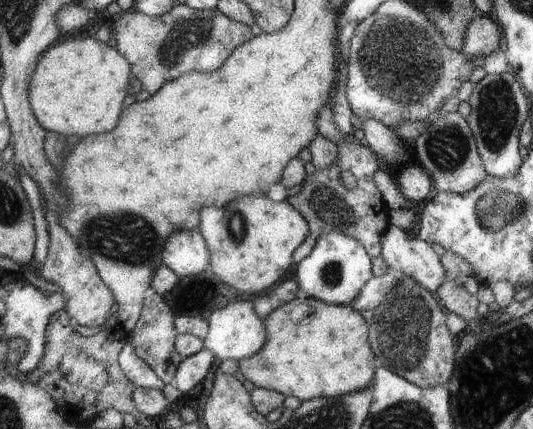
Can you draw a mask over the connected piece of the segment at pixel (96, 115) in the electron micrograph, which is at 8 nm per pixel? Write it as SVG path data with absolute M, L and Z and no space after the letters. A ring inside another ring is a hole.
M67 36L45 52L29 84L29 103L45 130L65 136L109 132L117 126L127 96L129 62L116 48L95 38Z

